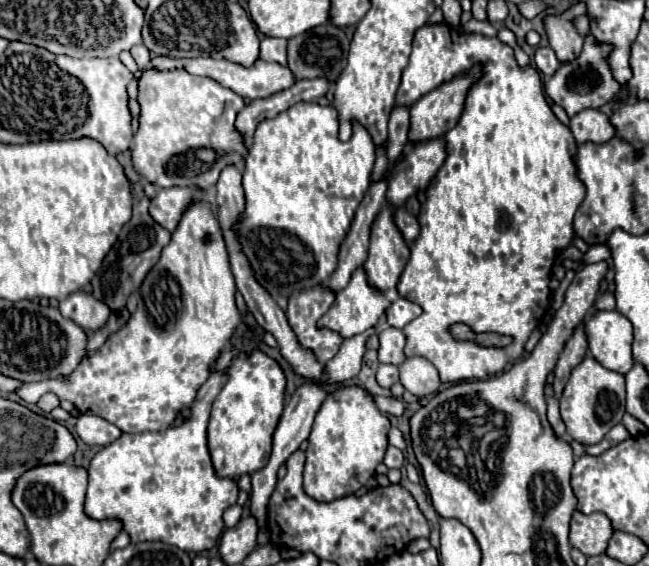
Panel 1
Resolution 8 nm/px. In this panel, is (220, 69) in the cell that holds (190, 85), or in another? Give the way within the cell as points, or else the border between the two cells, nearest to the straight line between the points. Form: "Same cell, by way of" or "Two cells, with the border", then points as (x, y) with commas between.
Two cells, with the border (149, 66), (151, 70), (158, 71), (175, 68), (185, 69), (189, 74), (212, 78), (221, 86), (233, 90), (233, 92), (236, 92), (246, 100)

